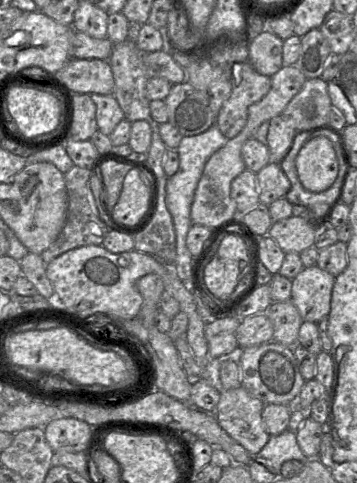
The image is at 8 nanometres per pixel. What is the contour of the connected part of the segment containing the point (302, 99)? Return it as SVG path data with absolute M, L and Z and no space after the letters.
M321 77L309 78L281 115L292 123L294 133L304 132L329 123L331 106L327 82Z

